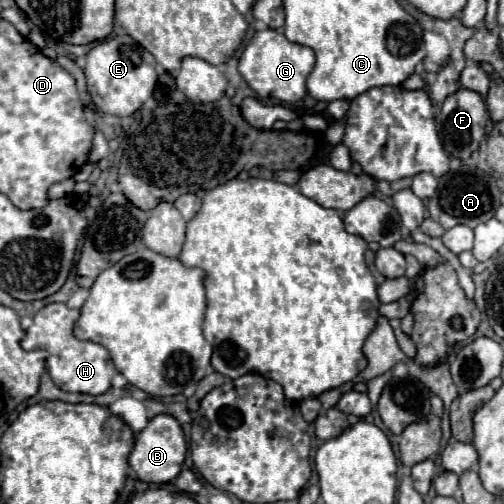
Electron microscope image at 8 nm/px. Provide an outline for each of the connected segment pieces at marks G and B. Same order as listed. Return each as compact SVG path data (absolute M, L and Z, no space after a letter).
M264 29L256 31L250 43L244 47L238 63L240 75L256 91L258 97L274 97L282 103L296 103L306 95L306 77L316 63L316 55L310 47L290 43L280 31Z
M154 415L146 429L142 429L138 435L136 435L136 443L134 443L134 449L130 453L130 467L134 469L136 477L144 483L154 483L154 485L162 485L162 483L168 483L172 481L180 469L182 469L182 463L184 463L184 457L186 457L186 441L184 441L184 433L178 425L178 421L172 417L172 415Z

